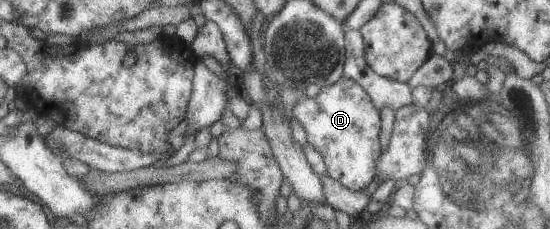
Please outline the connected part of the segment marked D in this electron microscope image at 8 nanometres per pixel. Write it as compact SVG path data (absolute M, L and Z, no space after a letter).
M342 77L333 85L322 88L314 98L304 96L294 105L292 116L304 128L309 145L323 158L327 175L352 192L366 191L370 183L377 179L377 160L383 153L379 136L381 135L381 116L372 99L360 85L351 78Z

